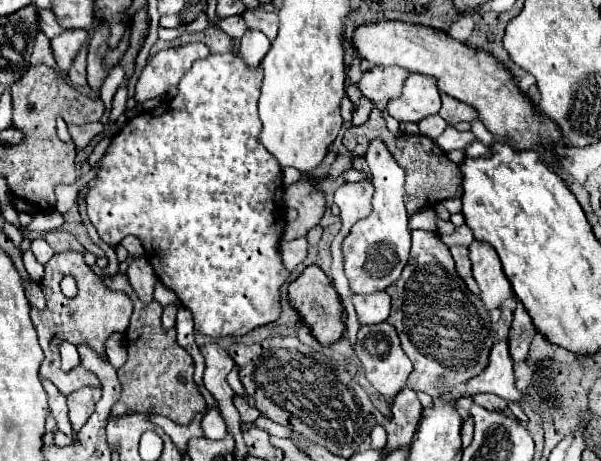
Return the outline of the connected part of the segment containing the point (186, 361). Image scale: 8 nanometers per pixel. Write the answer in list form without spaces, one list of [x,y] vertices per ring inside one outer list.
[[[126,274],[106,278],[104,282],[108,282],[108,286],[112,286],[114,290],[126,292],[128,288],[128,296],[134,302],[134,314],[128,328],[128,360],[124,362],[124,366],[118,368],[122,398],[116,402],[116,406],[112,406],[110,420],[124,414],[160,414],[176,424],[182,426],[190,424],[196,414],[206,410],[206,400],[192,378],[194,374],[192,356],[176,342],[176,330],[168,334],[160,326],[162,306],[158,302],[150,302],[150,304],[140,302]]]

